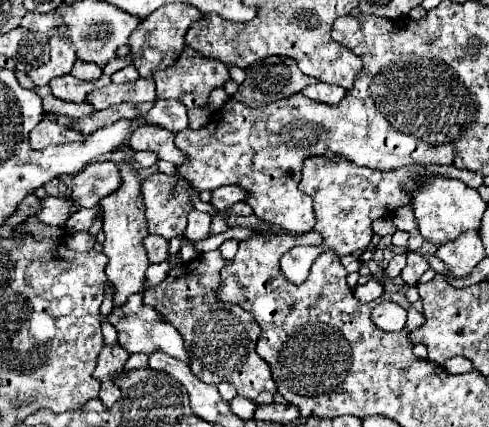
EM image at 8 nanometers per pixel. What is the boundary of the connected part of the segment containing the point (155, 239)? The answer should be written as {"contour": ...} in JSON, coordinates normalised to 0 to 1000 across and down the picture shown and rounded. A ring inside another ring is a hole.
{"contour":[[[299,553],[299,595],[303,595],[303,614],[319,618],[339,609],[344,600],[344,562],[335,562],[331,553]]]}

